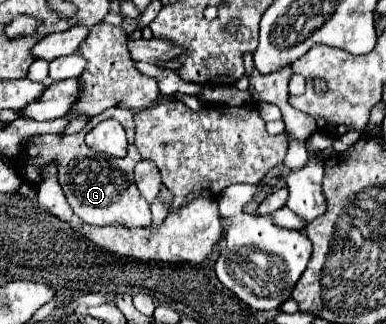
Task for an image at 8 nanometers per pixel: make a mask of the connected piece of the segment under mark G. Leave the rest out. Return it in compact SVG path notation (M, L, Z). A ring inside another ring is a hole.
M112 107L106 109L104 113L92 117L88 121L88 125L74 135L66 135L66 137L58 137L58 135L36 135L32 137L18 163L16 163L16 171L20 171L20 175L24 177L24 181L30 181L34 185L40 183L40 167L56 161L58 163L58 181L64 189L64 195L72 207L72 211L88 225L124 225L124 227L150 227L152 223L152 215L148 209L146 199L140 195L140 191L136 189L134 183L134 167L140 161L140 153L134 145L134 121L132 121L132 111L124 109L124 107ZM104 119L118 119L124 127L124 131L128 133L128 155L122 159L110 157L110 155L102 155L92 151L86 143L84 143L84 135L94 129L100 121Z

